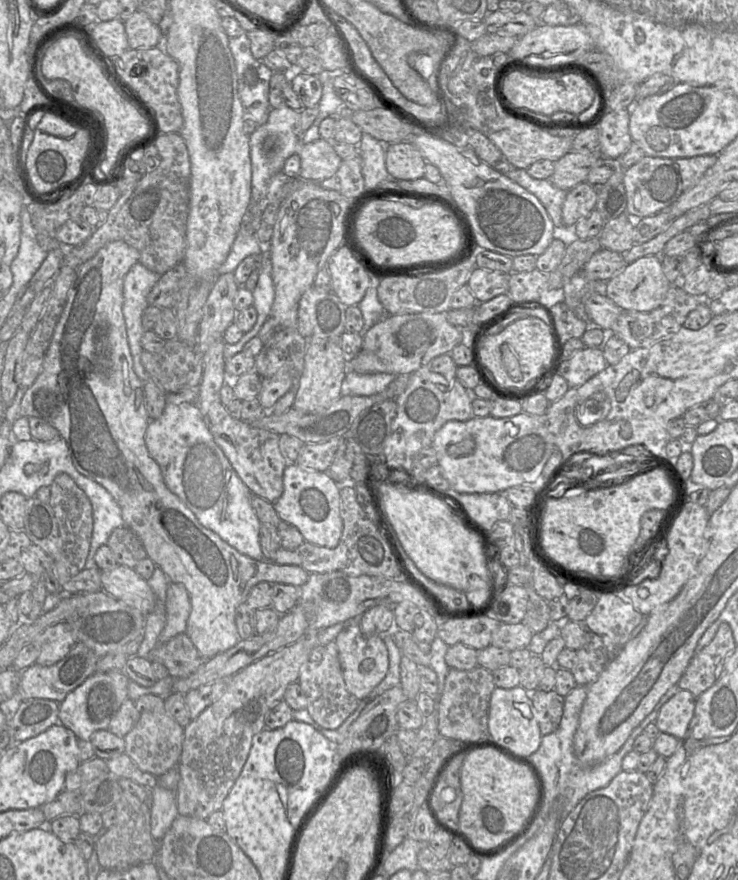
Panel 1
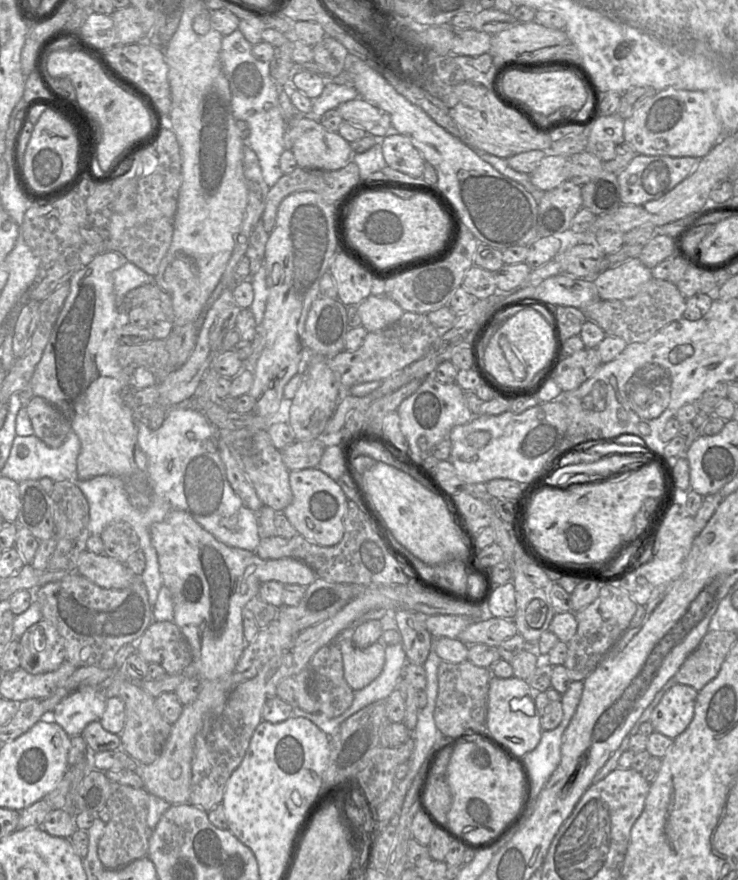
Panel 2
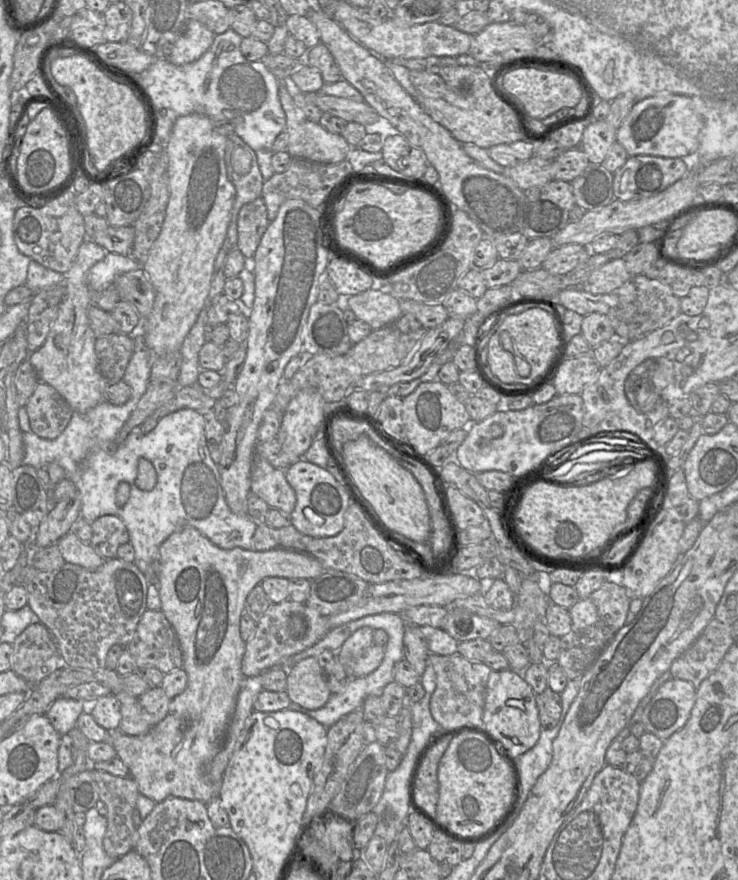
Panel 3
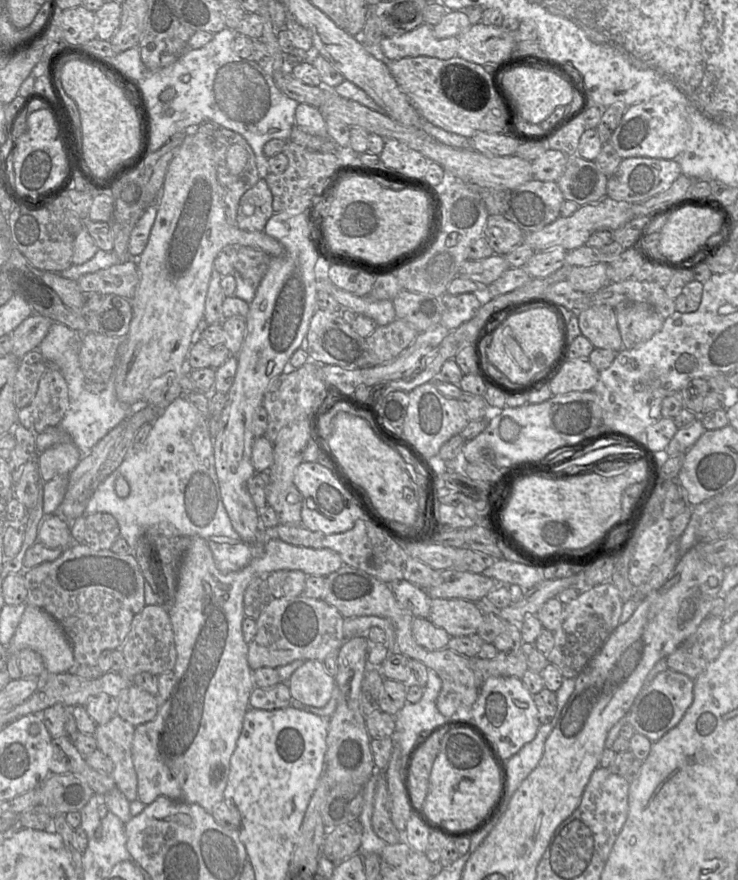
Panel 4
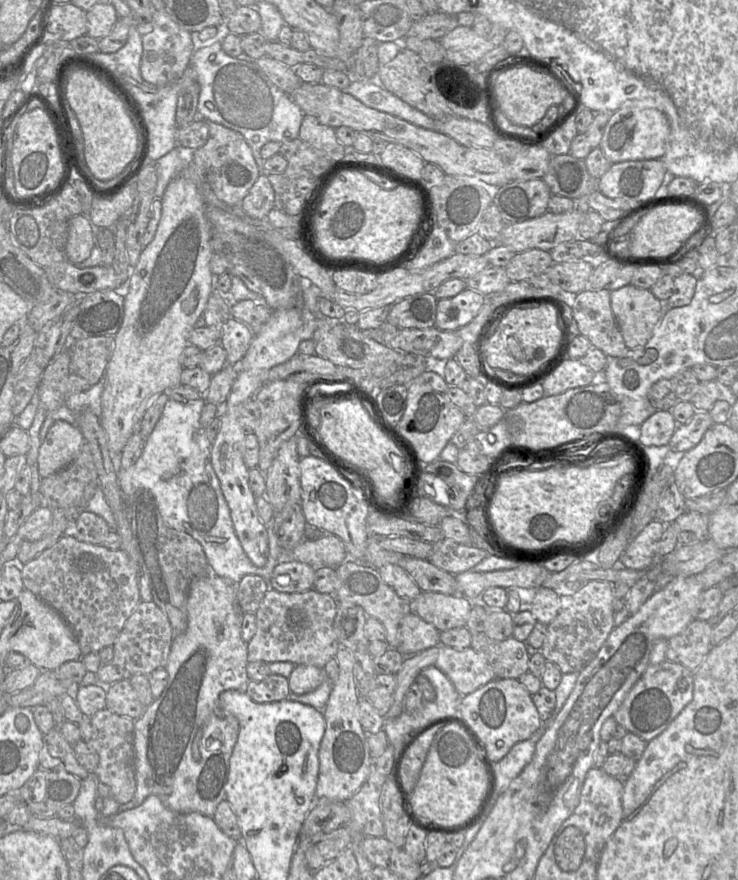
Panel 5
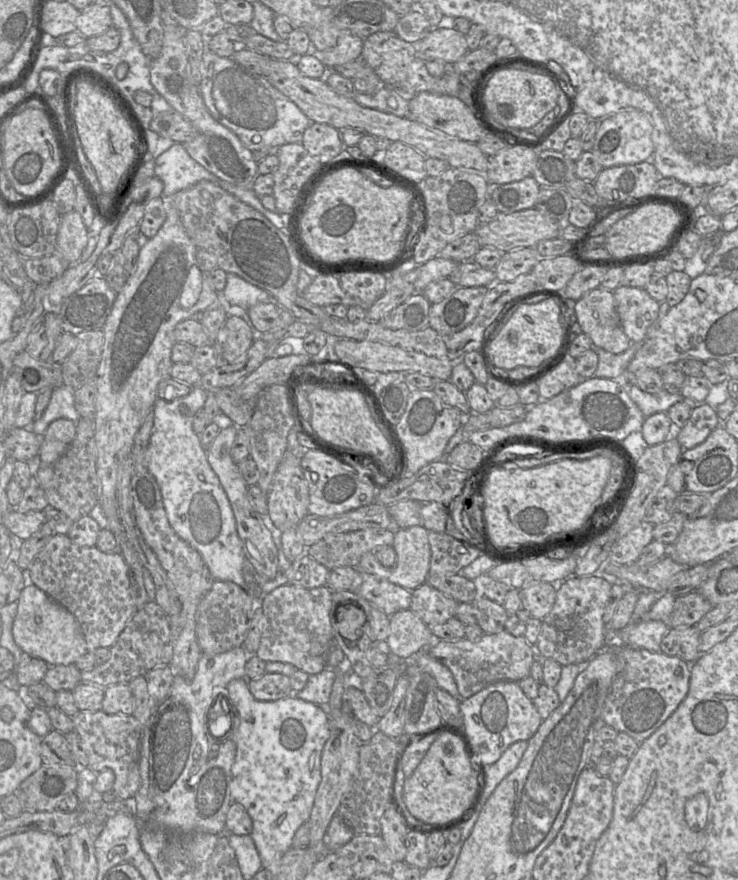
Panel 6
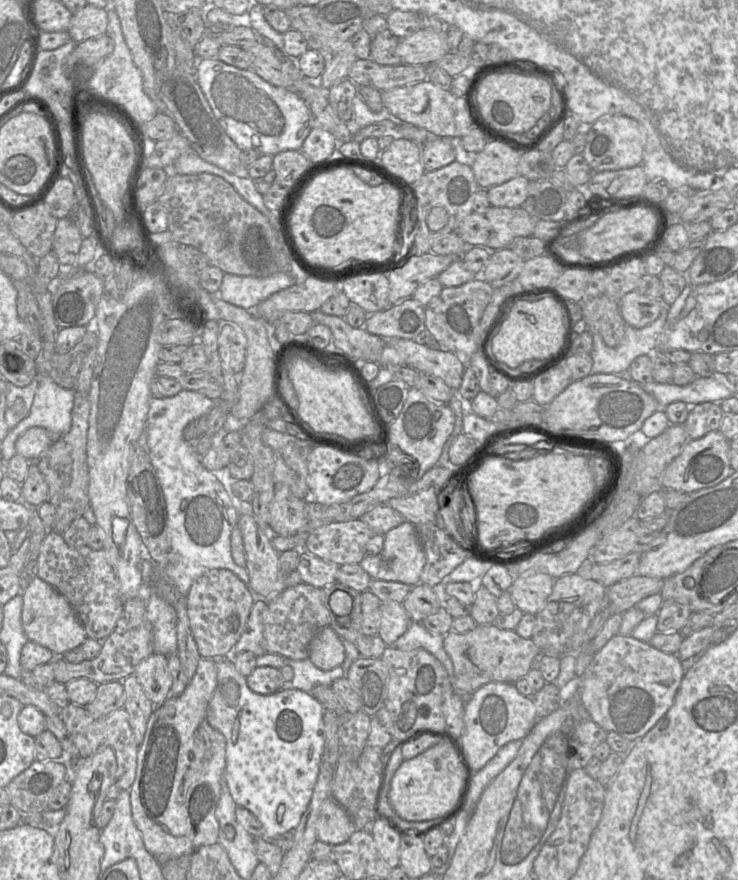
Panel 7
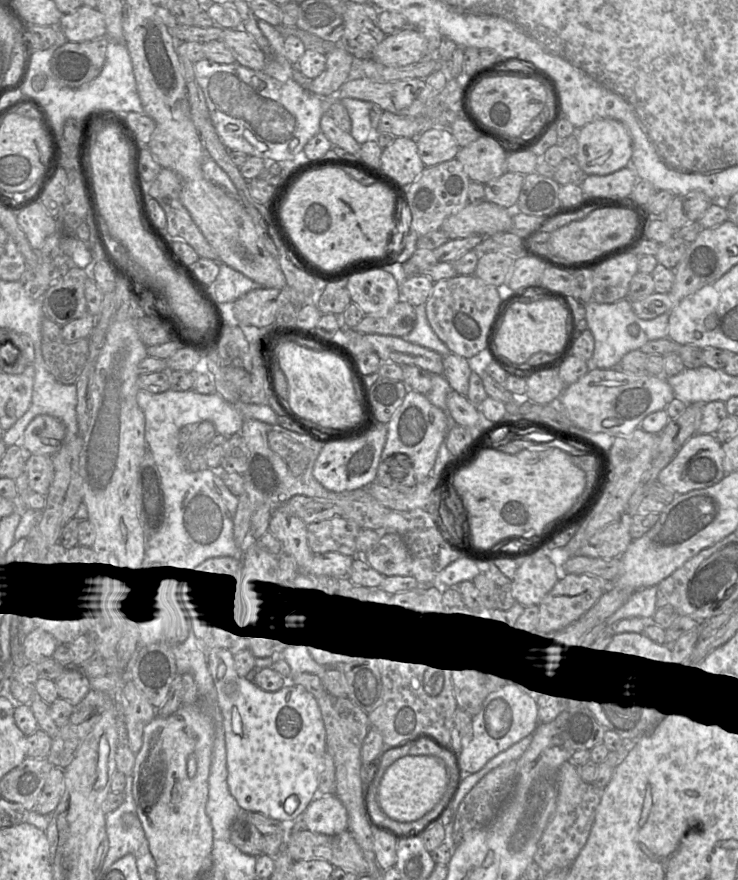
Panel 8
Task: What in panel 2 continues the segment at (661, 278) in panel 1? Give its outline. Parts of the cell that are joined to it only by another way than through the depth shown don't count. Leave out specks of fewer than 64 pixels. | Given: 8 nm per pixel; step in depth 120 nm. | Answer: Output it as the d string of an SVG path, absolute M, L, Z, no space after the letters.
M632 258L600 272L593 283L601 300L614 301L635 296L652 278L651 269Z

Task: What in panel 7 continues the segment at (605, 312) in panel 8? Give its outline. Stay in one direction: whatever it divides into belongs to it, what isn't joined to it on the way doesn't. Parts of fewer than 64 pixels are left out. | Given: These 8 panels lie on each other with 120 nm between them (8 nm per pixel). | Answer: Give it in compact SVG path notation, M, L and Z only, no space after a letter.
M662 300L662 310L658 318L643 328L625 325L625 335L616 347L607 346L594 328L588 328L593 338L590 355L593 360L592 374L616 374L628 370L635 358L652 354L661 334L670 305Z

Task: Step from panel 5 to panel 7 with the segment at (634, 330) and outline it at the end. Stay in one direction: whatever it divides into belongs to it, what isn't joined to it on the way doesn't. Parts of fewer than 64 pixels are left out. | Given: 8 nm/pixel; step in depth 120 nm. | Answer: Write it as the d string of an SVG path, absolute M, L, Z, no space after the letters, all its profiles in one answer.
M634 290L622 296L618 301L618 306L626 324L643 328L660 315L662 299L650 298Z

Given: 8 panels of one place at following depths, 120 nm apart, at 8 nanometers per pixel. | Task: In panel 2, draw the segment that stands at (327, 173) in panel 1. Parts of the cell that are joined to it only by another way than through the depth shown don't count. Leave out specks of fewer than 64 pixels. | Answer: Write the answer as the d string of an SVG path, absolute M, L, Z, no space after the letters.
M309 116L299 117L299 136L291 151L297 166L307 170L335 171L345 167L354 155L337 132L327 131Z

